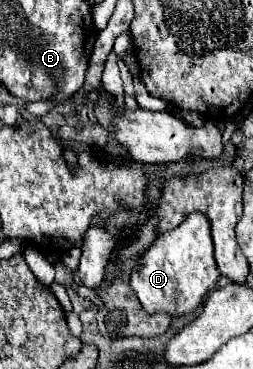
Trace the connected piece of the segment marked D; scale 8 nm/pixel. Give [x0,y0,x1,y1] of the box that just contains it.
[130,214,220,316]

